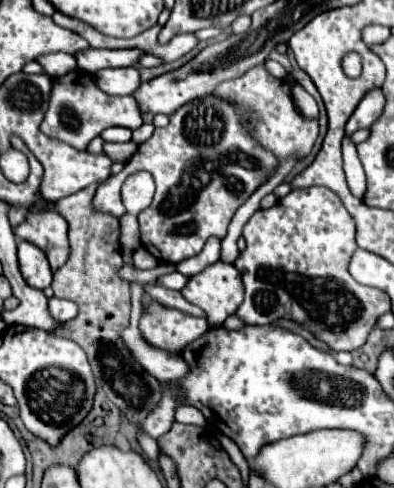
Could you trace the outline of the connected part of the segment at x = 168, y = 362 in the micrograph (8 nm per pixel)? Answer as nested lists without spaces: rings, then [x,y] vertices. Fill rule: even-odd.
[[[136,282],[130,284],[130,290],[132,306],[130,326],[122,332],[122,342],[126,342],[126,348],[130,350],[132,358],[160,382],[182,378],[188,372],[188,365],[181,356],[154,348],[142,338],[138,330],[138,318],[142,315],[142,299],[145,292],[143,287]]]

